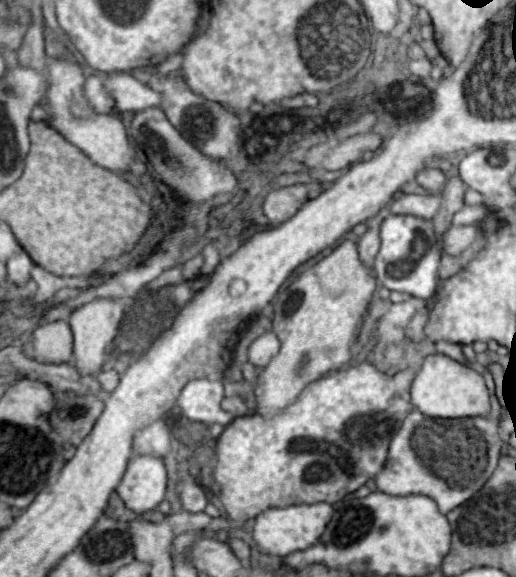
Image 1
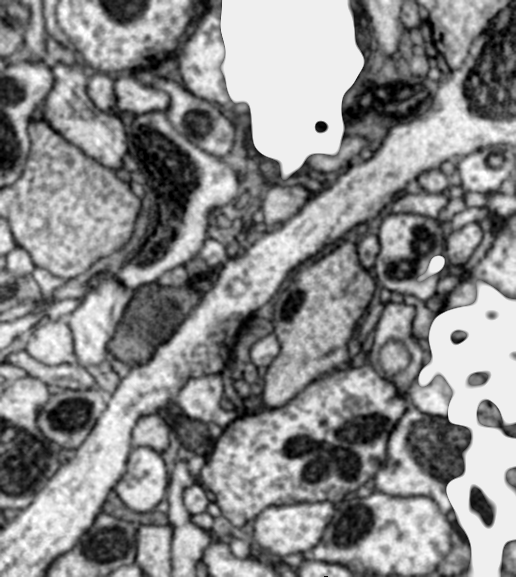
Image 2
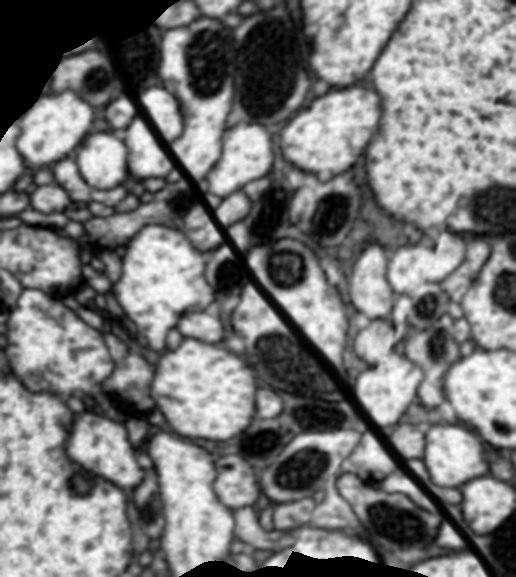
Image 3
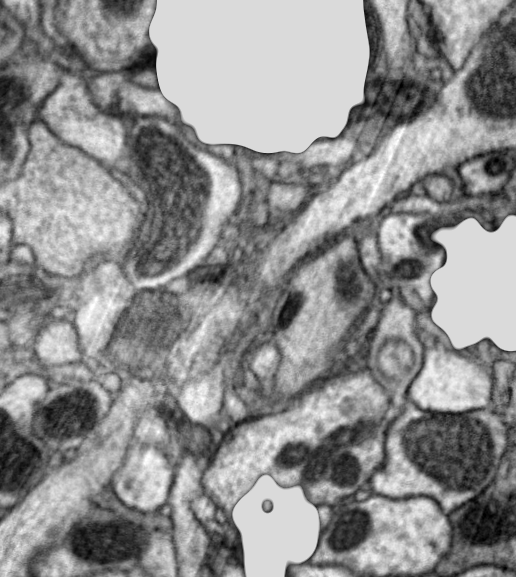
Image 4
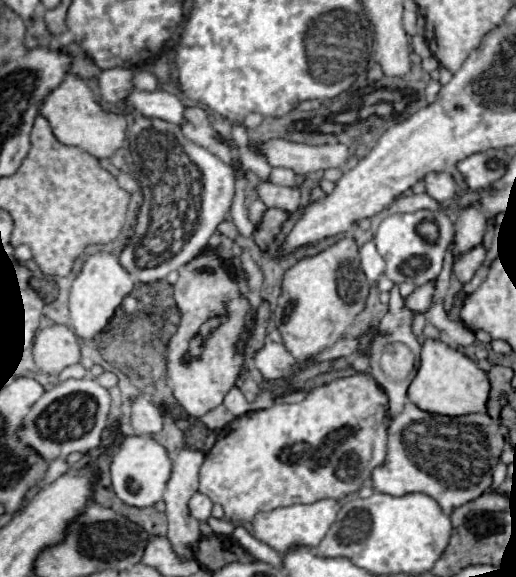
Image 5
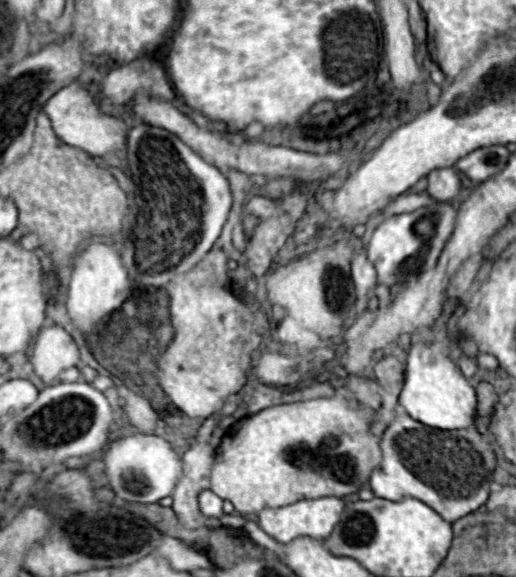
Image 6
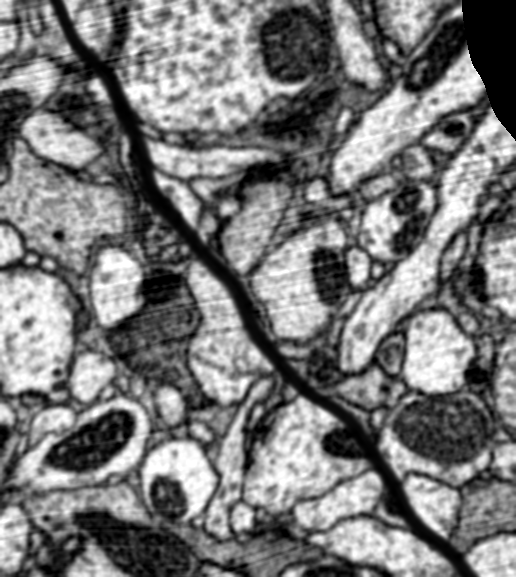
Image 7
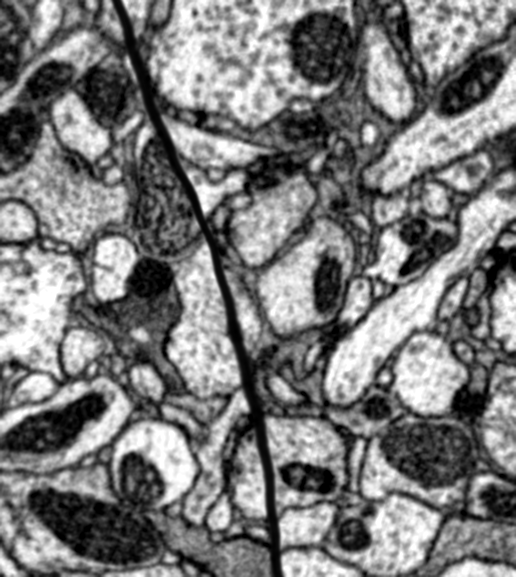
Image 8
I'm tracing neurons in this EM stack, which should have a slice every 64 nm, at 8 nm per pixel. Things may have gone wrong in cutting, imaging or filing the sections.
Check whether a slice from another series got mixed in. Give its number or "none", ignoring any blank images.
3

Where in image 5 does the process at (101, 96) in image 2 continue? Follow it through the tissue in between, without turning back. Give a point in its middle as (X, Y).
(115, 85)

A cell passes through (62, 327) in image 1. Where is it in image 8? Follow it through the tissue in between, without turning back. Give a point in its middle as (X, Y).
(79, 348)

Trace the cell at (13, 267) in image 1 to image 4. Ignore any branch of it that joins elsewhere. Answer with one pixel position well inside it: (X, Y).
(23, 255)

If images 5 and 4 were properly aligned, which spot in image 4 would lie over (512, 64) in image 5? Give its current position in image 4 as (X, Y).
(513, 64)

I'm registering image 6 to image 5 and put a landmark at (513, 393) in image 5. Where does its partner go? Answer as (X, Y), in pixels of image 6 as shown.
(502, 410)

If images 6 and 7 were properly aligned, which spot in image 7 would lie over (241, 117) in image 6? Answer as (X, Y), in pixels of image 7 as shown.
(196, 126)

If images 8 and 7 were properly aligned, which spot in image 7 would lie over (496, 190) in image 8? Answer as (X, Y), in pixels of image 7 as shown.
(479, 145)

